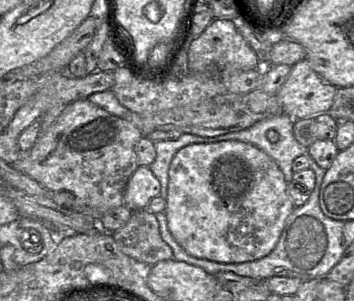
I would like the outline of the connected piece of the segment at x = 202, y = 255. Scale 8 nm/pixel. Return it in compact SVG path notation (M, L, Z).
M226 140L189 144L174 155L168 176L164 211L168 228L196 258L232 264L267 256L295 208L276 161L251 143Z

